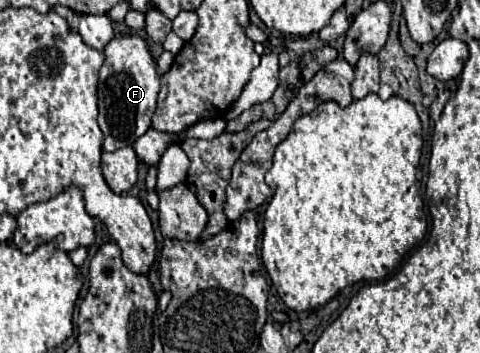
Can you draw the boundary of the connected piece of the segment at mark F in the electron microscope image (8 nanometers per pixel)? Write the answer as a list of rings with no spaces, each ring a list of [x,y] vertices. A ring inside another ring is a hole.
[[[136,35],[114,37],[104,49],[104,65],[100,67],[98,83],[98,125],[104,133],[104,151],[116,151],[132,145],[150,129],[150,119],[156,109],[160,91],[160,75],[144,39]]]

